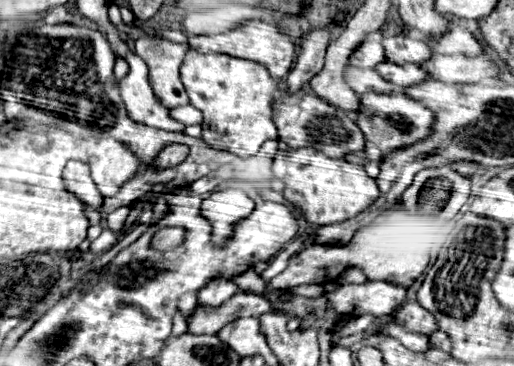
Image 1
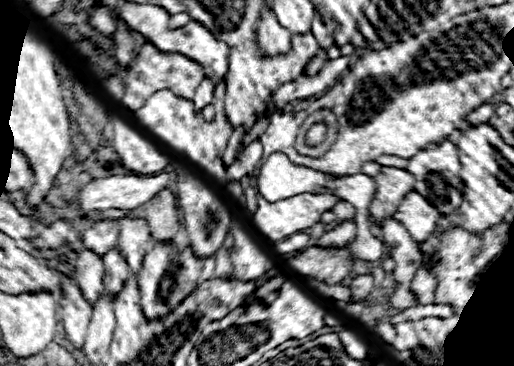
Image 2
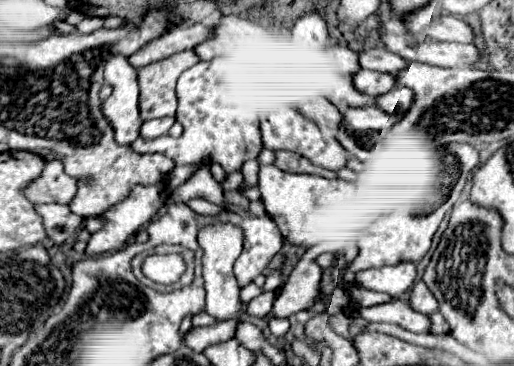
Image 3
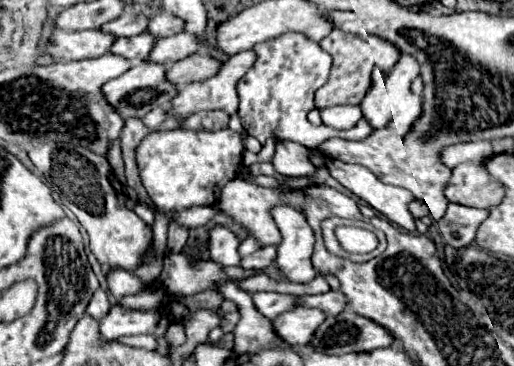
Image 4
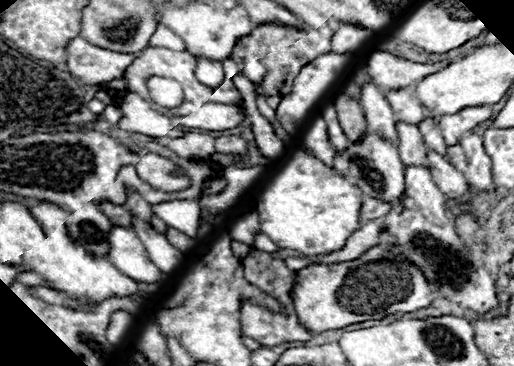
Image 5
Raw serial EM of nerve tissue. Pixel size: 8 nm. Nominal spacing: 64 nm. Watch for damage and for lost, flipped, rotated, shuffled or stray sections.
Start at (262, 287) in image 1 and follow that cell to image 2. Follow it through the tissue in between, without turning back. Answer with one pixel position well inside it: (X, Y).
(344, 212)

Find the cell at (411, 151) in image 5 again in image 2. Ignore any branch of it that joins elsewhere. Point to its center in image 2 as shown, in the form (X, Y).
(117, 270)

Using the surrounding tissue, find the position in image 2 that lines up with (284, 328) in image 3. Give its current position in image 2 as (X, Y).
(373, 255)

